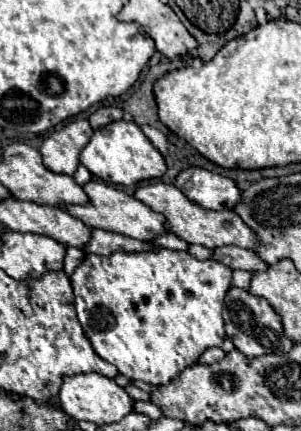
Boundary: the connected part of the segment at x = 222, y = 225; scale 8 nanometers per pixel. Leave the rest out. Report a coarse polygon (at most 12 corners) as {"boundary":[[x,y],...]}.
{"boundary":[[170,183],[134,197],[166,217],[166,229],[208,249],[254,249],[254,233],[232,209],[208,211]]}

